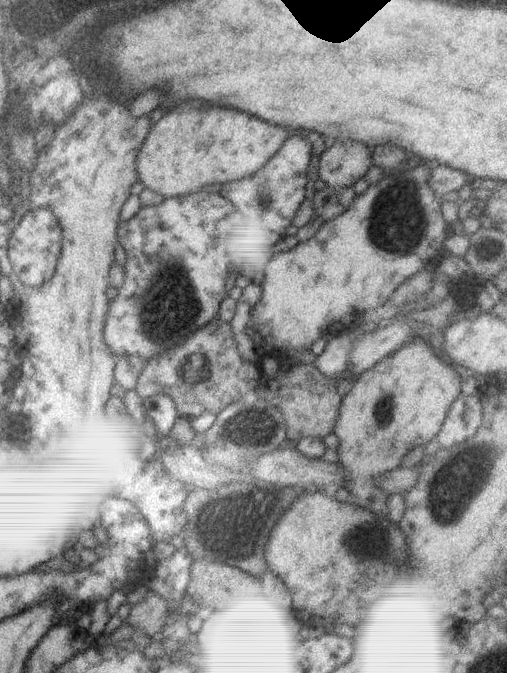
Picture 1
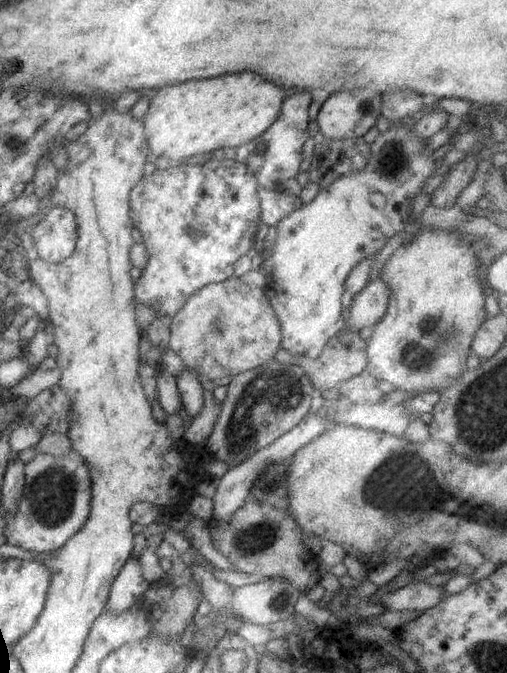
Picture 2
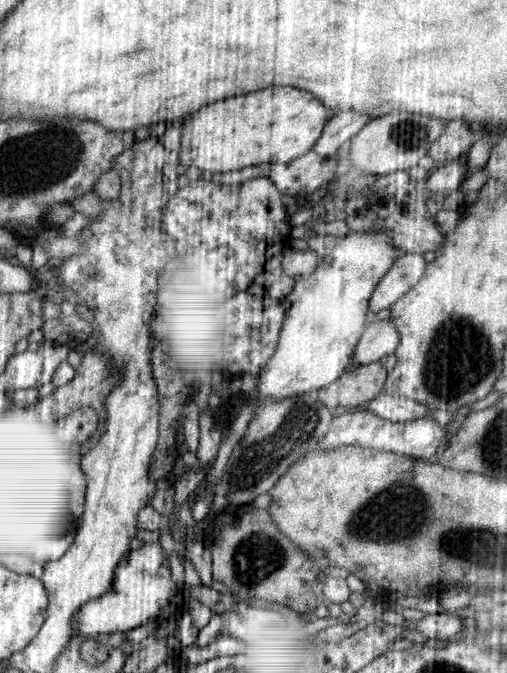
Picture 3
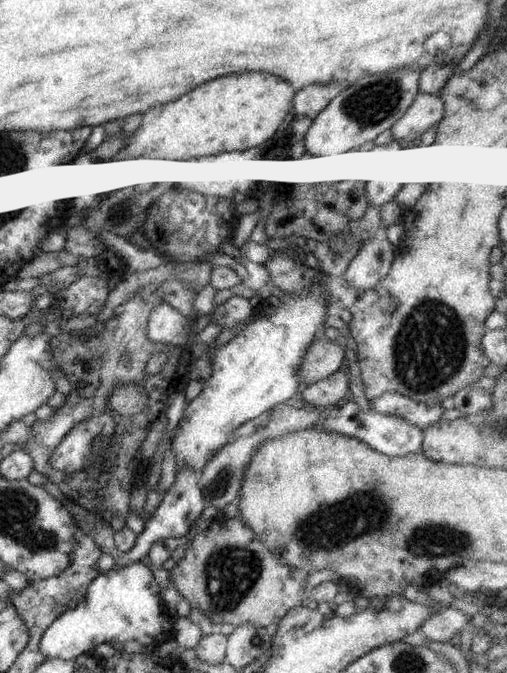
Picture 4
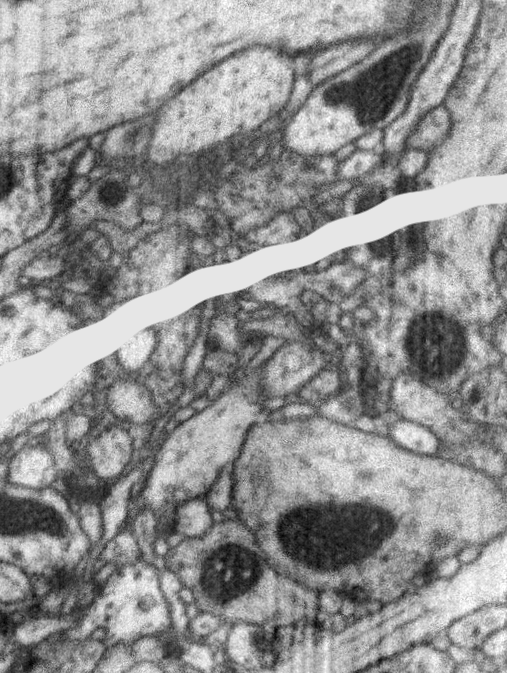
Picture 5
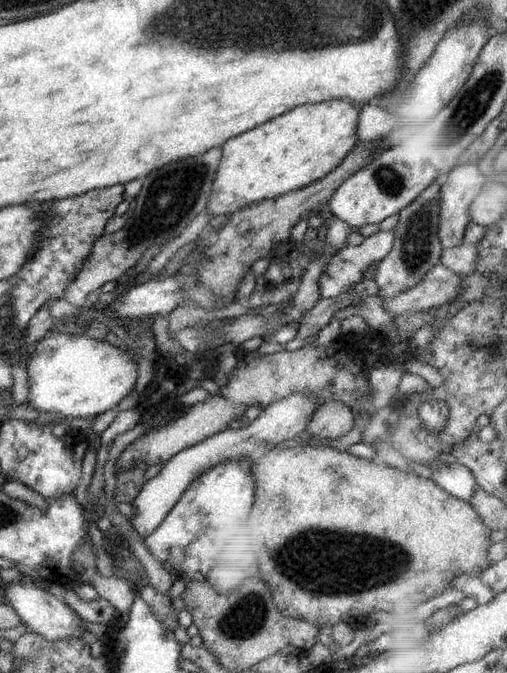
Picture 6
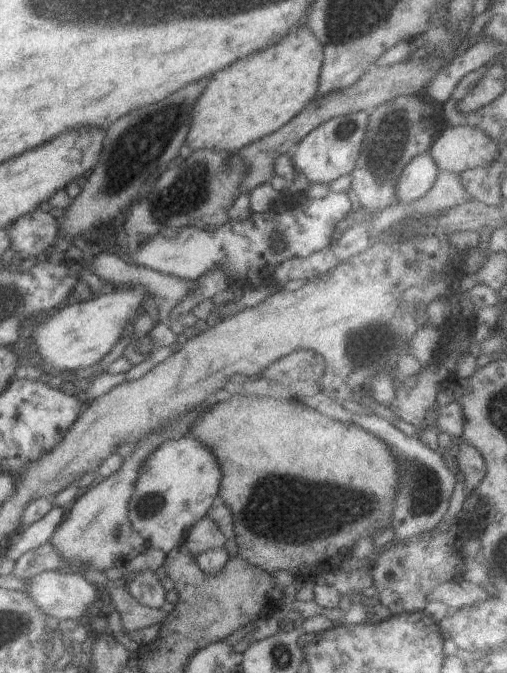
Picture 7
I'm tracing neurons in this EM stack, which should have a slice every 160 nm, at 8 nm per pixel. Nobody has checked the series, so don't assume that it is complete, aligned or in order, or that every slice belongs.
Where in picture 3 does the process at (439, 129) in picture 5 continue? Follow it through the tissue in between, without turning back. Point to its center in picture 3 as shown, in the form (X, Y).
(458, 138)

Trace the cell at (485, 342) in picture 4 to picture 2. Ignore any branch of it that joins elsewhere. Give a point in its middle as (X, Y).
(493, 333)

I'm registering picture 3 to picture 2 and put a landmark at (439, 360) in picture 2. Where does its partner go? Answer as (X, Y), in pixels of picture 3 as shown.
(458, 393)

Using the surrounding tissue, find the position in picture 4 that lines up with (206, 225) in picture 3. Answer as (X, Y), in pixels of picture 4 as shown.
(171, 230)

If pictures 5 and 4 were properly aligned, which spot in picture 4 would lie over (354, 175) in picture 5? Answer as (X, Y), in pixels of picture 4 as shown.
(361, 205)

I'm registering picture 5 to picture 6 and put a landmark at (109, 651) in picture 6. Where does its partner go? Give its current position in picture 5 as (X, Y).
(100, 628)

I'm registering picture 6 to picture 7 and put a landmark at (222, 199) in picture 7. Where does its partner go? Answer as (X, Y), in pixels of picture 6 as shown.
(260, 242)

